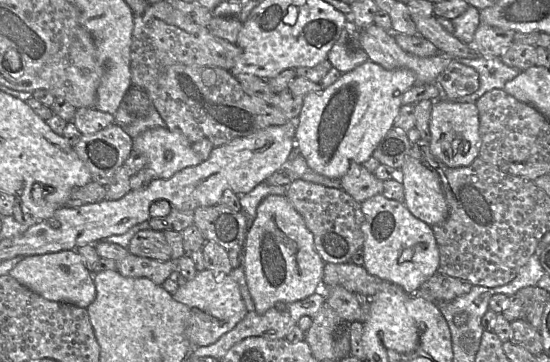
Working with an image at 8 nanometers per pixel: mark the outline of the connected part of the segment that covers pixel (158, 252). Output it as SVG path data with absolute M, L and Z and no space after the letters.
M150 228L137 232L127 249L131 254L161 262L172 259L172 249L163 231Z

